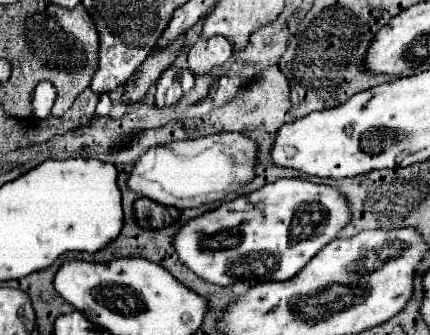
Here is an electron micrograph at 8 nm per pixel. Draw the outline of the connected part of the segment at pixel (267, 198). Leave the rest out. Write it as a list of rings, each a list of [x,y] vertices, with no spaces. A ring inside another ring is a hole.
[[[280,179],[190,219],[174,233],[180,263],[214,285],[292,279],[348,223],[344,197],[328,185]]]

